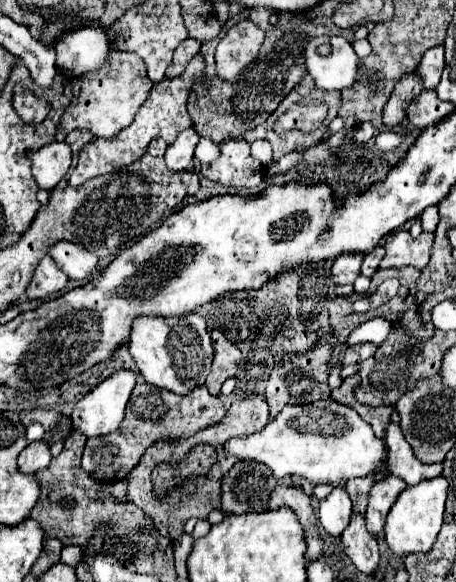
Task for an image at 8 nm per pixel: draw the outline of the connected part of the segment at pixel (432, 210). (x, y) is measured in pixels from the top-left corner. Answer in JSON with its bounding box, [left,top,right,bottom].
[420,206,439,232]

